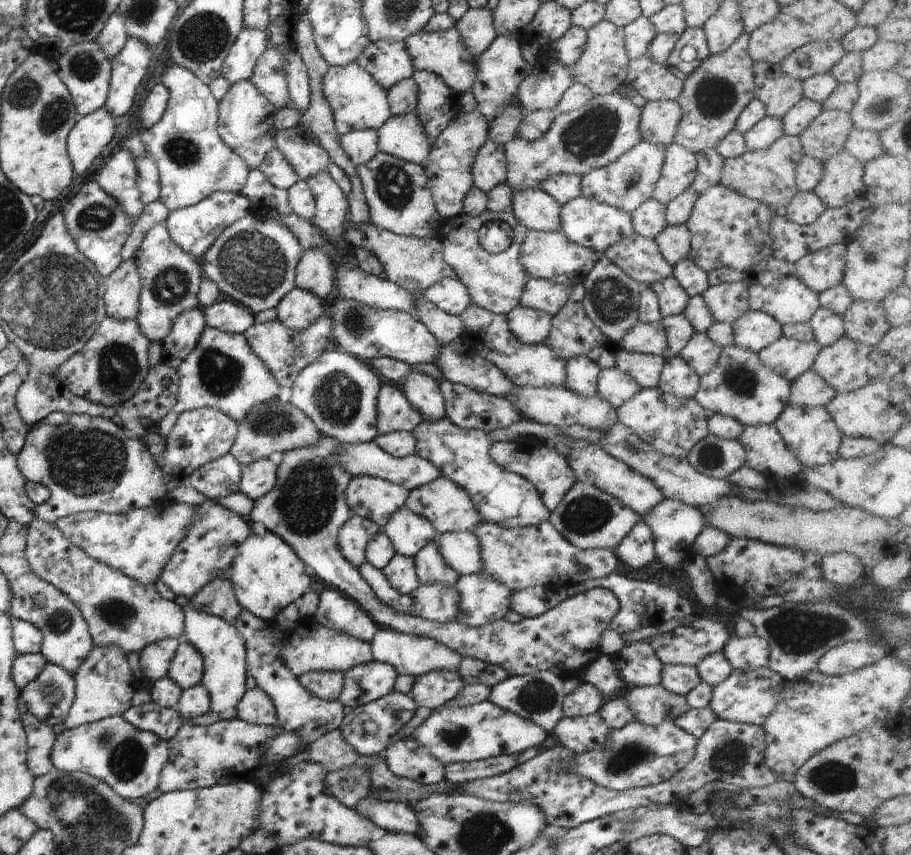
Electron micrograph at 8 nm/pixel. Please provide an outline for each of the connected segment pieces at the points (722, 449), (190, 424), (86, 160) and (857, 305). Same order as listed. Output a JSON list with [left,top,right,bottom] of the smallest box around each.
[[685,433,744,480],[162,408,237,478],[66,109,116,172],[841,301,890,347]]

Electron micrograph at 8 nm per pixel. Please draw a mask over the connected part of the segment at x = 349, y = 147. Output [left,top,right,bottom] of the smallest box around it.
[339,129,378,166]

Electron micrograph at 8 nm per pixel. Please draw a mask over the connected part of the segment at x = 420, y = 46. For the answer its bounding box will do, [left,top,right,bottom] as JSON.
[404,26,478,96]

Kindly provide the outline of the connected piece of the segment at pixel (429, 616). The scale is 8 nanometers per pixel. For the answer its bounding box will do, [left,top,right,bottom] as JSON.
[409,585,458,623]

